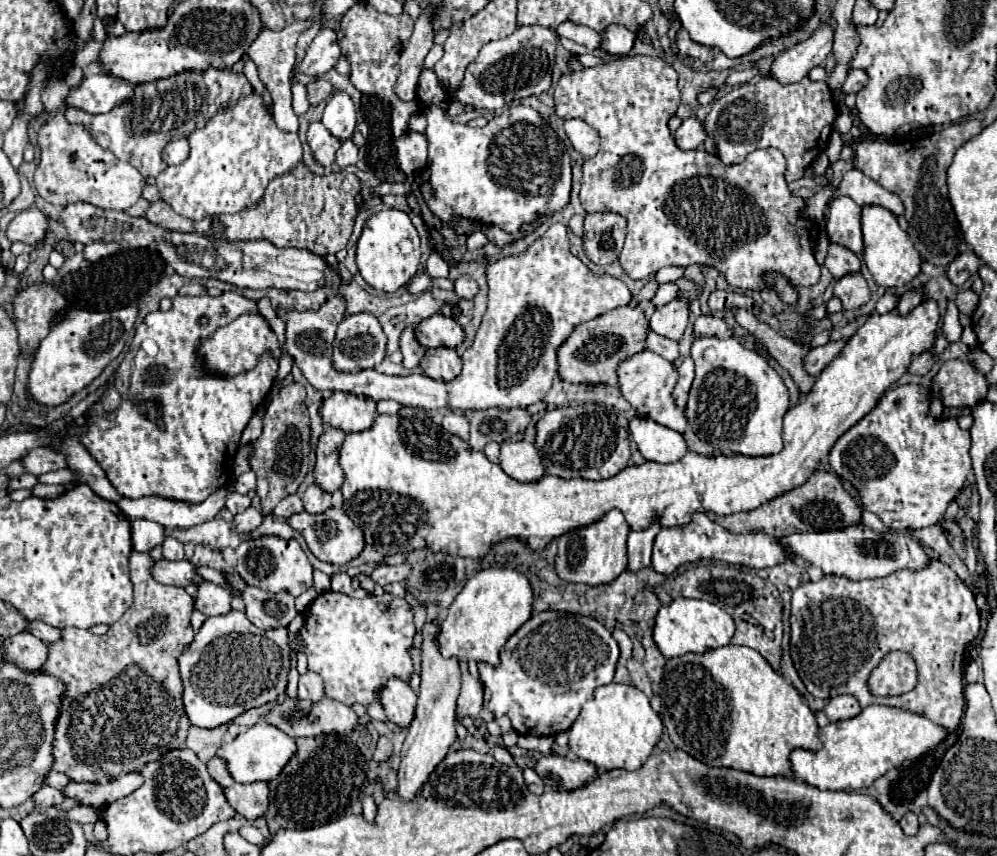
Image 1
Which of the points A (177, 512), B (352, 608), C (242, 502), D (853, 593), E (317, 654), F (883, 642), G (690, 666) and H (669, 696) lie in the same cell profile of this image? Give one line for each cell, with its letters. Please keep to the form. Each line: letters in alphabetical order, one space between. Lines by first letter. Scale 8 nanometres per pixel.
A
B E
C
D F
G H

